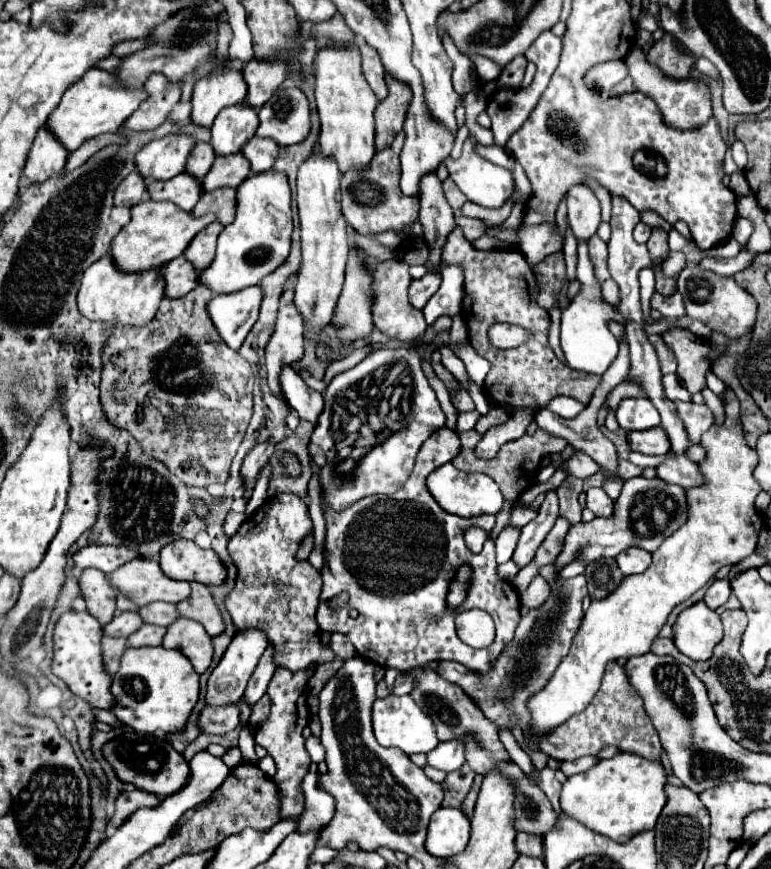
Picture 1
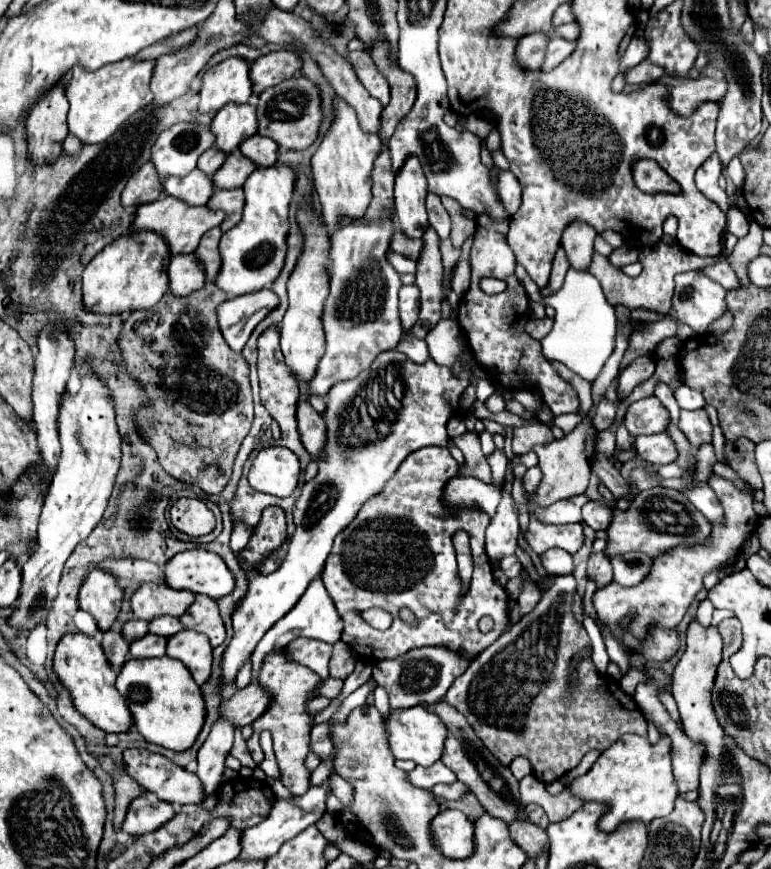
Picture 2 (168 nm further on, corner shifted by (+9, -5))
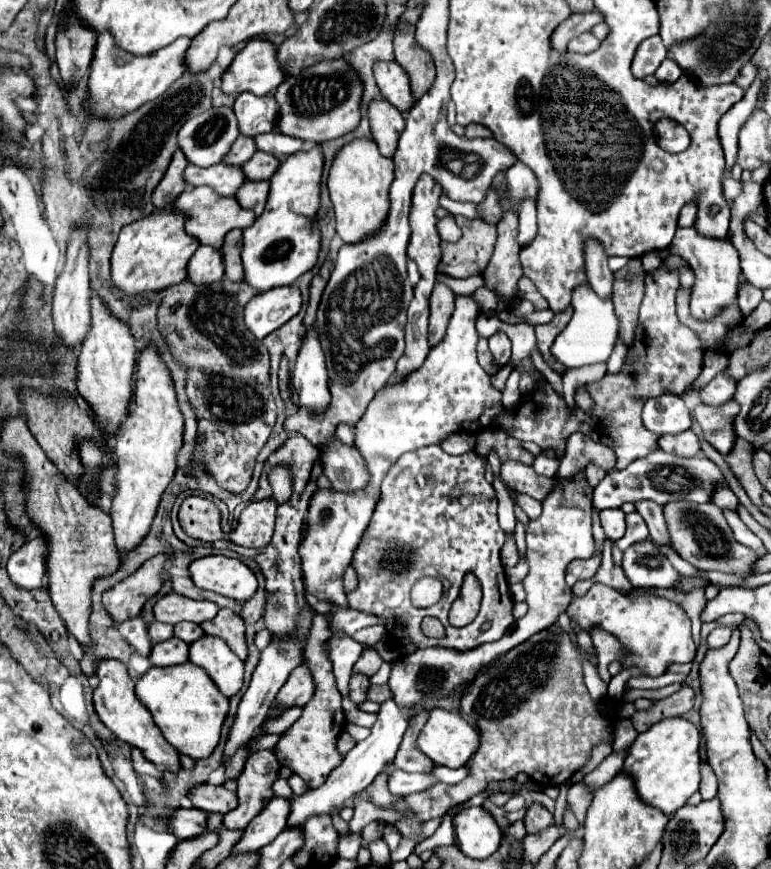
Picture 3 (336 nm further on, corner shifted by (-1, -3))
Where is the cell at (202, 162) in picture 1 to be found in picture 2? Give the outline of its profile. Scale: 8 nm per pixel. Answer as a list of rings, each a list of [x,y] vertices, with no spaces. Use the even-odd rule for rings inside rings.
[[[211,147],[211,149],[207,149],[207,151],[199,157],[199,161],[197,161],[197,169],[211,177],[211,175],[221,167],[223,159],[225,159],[225,155],[223,155],[221,151],[215,151],[215,149]]]

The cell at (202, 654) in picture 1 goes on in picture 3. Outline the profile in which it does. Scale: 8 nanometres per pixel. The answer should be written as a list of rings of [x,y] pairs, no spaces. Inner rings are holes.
[[[203,635],[201,641],[195,641],[191,645],[189,661],[203,667],[223,695],[233,697],[241,691],[245,663],[219,637]]]

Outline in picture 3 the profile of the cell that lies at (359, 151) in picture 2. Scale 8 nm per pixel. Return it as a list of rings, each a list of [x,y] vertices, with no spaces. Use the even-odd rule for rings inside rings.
[[[355,139],[335,157],[329,171],[329,193],[335,205],[337,235],[343,243],[361,243],[381,231],[389,213],[389,187],[393,183],[393,159],[381,157],[375,141]]]

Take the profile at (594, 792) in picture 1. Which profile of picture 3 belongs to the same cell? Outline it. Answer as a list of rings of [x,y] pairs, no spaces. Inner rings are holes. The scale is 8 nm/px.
[[[683,717],[663,719],[649,731],[637,735],[633,745],[629,747],[623,771],[631,773],[637,779],[637,791],[645,803],[661,809],[665,815],[675,813],[687,803],[687,799],[699,789],[701,781],[699,741],[699,729]]]

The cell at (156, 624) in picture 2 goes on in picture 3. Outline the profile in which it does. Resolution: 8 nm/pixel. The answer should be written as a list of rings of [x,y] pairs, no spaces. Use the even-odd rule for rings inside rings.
[[[183,621],[181,625],[175,625],[175,635],[181,639],[181,641],[185,641],[185,643],[195,643],[197,639],[201,639],[201,635],[205,635],[203,633],[203,629],[199,627],[199,625],[193,625],[193,623],[189,623],[189,621]]]

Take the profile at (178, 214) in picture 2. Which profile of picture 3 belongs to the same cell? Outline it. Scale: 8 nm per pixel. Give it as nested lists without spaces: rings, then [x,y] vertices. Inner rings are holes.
[[[193,187],[193,189],[183,191],[177,197],[173,207],[181,209],[183,213],[189,215],[189,219],[185,223],[185,229],[189,235],[197,237],[201,245],[211,245],[217,249],[223,245],[223,239],[231,229],[247,229],[255,221],[253,209],[243,209],[235,197],[223,197],[217,191],[213,191],[211,187]]]

